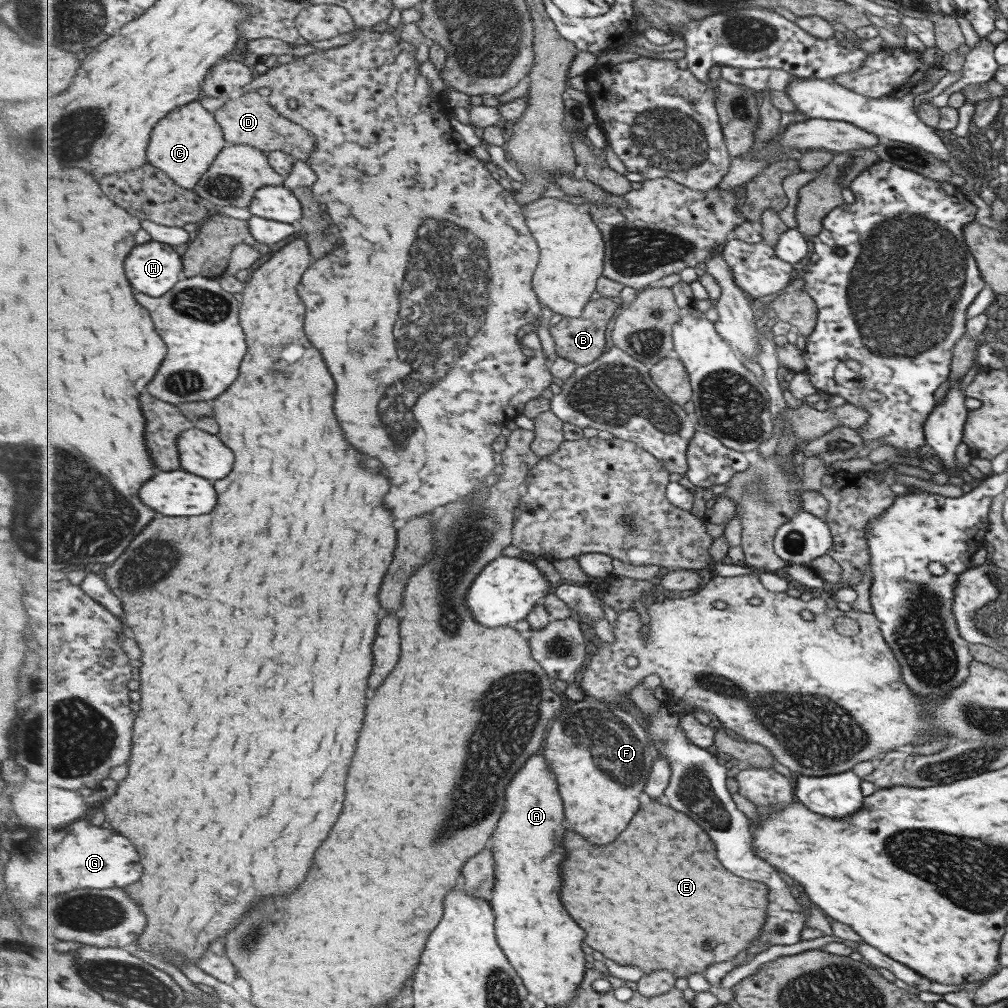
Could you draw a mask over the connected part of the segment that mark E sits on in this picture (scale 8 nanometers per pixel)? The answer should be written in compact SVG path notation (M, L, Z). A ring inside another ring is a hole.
M651 800L651 804L643 804L641 812L633 818L633 824L629 824L629 828L613 842L607 846L593 846L591 842L587 842L581 834L569 830L565 836L565 846L567 846L567 860L563 862L563 890L561 890L561 900L565 904L565 908L569 908L569 914L587 930L587 944L593 946L595 950L603 952L605 958L611 959L617 964L631 964L637 966L643 974L651 973L657 968L667 968L678 977L686 978L691 973L699 972L704 974L707 967L713 963L721 961L731 961L741 955L746 949L752 946L754 940L761 935L761 929L765 926L768 918L768 910L772 907L767 894L769 888L765 884L757 884L751 880L743 880L739 876L735 876L733 872L729 872L717 858L717 850L715 850L715 842L709 838L709 834L685 812L675 810L669 804L663 804L659 800ZM583 882L601 882L601 892L593 890L595 884L583 884ZM583 888L585 892L593 890L593 894L597 892L597 896L587 896L583 898Z

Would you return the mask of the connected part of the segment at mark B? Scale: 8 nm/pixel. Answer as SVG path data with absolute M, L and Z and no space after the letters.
M601 296L599 299L589 302L583 315L579 318L563 317L561 321L551 327L559 356L583 366L587 366L587 364L595 362L599 356L603 356L607 350L605 336L607 336L607 328L611 326L609 322L611 322L611 318L615 318L615 312L619 312L623 307L623 304L613 302L610 297Z

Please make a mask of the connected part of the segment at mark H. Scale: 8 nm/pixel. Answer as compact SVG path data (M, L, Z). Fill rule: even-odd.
M153 241L137 246L125 262L125 268L129 280L133 280L133 288L159 298L181 280L183 260L173 246Z

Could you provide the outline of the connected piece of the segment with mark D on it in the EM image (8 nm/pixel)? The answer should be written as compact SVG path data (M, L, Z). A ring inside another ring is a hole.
M257 91L232 96L216 110L215 116L219 124L223 126L229 145L248 144L260 148L267 154L273 151L285 151L302 161L309 160L313 149L317 147L317 138L313 132L289 120L289 117L281 115L272 103Z

